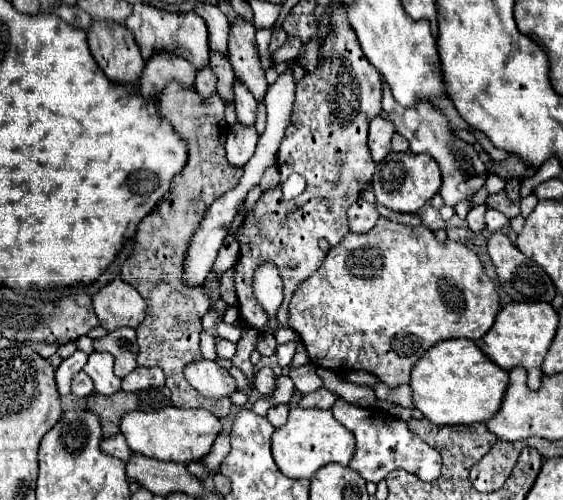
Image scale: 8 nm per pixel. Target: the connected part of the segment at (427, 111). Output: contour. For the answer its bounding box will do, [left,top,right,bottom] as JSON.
[383,84,485,206]

